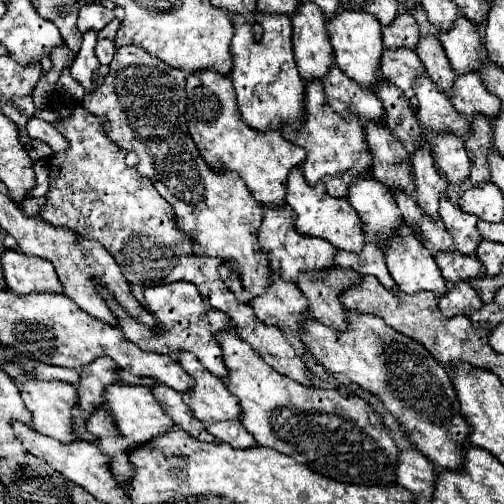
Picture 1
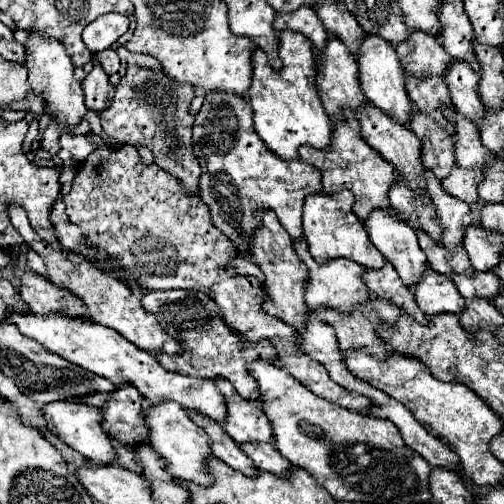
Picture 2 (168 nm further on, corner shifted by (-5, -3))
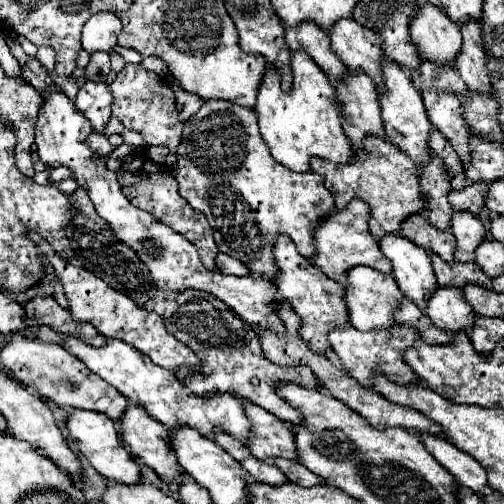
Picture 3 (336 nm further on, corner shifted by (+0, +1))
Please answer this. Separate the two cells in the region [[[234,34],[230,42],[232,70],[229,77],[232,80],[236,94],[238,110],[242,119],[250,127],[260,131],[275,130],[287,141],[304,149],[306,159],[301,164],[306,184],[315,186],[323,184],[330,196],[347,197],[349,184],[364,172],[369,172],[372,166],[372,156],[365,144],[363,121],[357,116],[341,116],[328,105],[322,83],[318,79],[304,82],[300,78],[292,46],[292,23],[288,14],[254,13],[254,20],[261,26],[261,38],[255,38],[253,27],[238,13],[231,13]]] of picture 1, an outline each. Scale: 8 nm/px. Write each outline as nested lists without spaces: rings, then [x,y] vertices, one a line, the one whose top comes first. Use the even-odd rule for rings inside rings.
[[[231,13],[234,34],[230,42],[232,80],[238,110],[250,127],[260,131],[279,131],[284,122],[301,124],[304,115],[304,86],[300,78],[292,46],[292,23],[288,14],[254,13],[254,20],[261,26],[261,38],[255,38],[253,27],[238,13]]]
[[[318,79],[305,82],[304,115],[301,124],[280,126],[279,133],[287,141],[304,149],[306,159],[301,164],[306,184],[323,184],[330,196],[347,197],[349,184],[372,166],[372,156],[365,144],[363,121],[357,116],[341,116],[328,105],[322,83]]]

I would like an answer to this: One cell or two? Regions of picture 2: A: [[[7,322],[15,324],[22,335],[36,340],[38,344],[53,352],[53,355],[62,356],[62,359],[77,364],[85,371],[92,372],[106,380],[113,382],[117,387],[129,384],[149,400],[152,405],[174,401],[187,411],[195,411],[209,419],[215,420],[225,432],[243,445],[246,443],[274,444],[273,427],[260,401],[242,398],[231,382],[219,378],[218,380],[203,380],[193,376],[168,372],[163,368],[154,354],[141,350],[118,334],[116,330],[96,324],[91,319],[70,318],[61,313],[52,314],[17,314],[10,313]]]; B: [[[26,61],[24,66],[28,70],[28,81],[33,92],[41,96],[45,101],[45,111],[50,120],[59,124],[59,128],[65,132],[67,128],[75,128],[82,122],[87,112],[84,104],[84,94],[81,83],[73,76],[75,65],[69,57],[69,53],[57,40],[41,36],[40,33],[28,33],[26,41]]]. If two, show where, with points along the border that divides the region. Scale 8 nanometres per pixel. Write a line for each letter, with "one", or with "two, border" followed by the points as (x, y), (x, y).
A: two, border (214, 381), (214, 385), (220, 391), (226, 404), (227, 412), (221, 422), (222, 424)
B: one

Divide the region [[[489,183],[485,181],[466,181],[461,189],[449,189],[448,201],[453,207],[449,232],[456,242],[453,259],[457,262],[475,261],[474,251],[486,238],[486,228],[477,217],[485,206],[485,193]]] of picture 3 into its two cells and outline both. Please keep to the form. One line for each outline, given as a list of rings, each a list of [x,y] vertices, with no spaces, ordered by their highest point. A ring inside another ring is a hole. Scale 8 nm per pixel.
[[[466,181],[461,189],[449,189],[448,201],[453,209],[463,209],[479,216],[485,206],[485,193],[489,190],[489,183],[485,181]]]
[[[455,209],[449,221],[449,232],[456,242],[453,259],[457,262],[475,261],[474,251],[486,238],[486,228],[475,214],[463,209]]]

